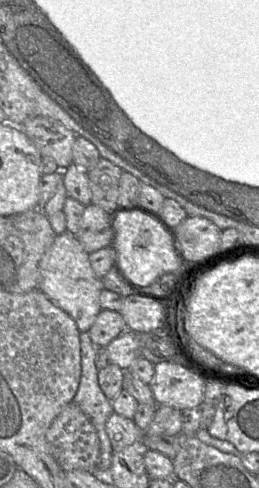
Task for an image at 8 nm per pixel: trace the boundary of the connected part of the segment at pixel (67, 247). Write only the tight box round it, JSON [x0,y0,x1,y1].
[39,232,103,332]

